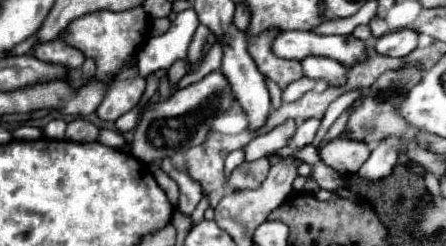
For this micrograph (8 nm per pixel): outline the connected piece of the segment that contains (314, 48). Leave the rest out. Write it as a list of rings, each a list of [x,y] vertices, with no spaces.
[[[282,31],[272,51],[282,59],[306,59],[328,57],[344,67],[368,61],[368,47],[354,35],[318,35],[314,31]]]

